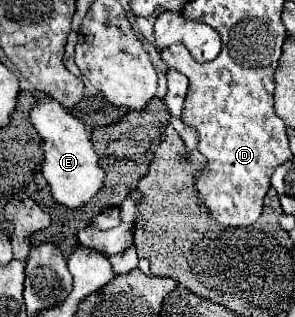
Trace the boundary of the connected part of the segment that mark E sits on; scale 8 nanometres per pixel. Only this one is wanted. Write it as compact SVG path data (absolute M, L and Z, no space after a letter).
M49 95L37 101L37 105L31 109L29 121L43 139L45 157L41 172L51 187L53 199L71 209L89 203L89 199L101 189L105 175L99 175L99 157L93 151L93 143L83 123L73 115L69 115L61 107L61 103L57 103Z

